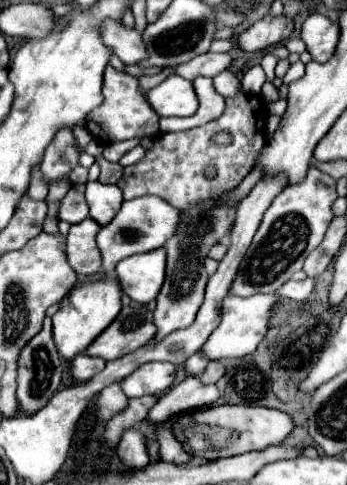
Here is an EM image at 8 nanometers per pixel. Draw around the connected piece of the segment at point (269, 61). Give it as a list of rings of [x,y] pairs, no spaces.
[[[266,53],[266,55],[262,57],[262,63],[260,63],[260,65],[262,65],[262,69],[264,69],[268,81],[274,79],[274,67],[276,67],[278,61],[280,61],[280,59],[278,59],[274,53]]]

